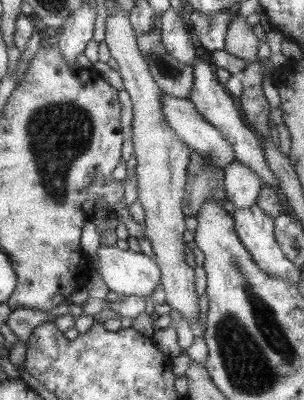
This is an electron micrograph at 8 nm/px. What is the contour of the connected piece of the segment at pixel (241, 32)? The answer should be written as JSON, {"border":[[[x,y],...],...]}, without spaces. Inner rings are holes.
{"border":[[[233,16],[226,34],[224,49],[229,54],[248,61],[257,58],[257,48],[260,48],[259,40],[253,34],[251,25],[247,24],[242,16]]]}

